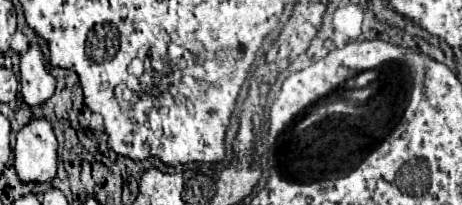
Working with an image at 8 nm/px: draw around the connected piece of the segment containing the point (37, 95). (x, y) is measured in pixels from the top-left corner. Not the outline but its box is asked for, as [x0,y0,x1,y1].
[20,43,56,105]

